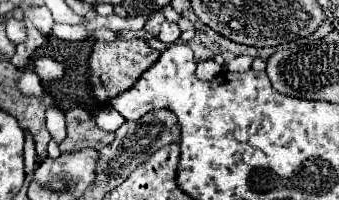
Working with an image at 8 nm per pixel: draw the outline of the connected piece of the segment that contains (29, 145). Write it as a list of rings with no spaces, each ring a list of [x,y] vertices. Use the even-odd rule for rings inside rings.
[[[25,130],[25,170],[31,172],[33,164],[35,164],[35,140],[31,136],[31,132]]]

